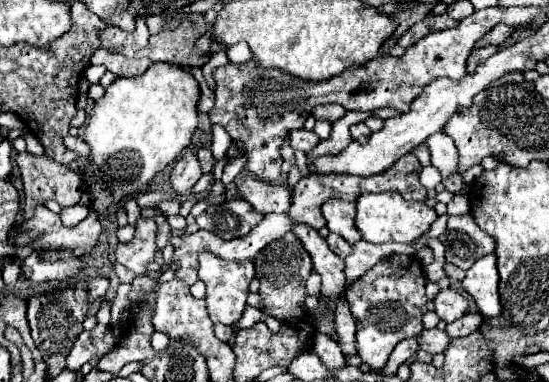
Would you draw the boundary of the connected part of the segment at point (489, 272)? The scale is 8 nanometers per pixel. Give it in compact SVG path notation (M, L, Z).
M488 254L486 258L474 262L462 282L464 290L476 300L484 318L498 318L502 314L498 282L500 276L496 270L496 254Z

